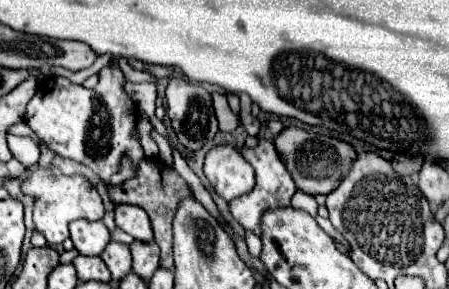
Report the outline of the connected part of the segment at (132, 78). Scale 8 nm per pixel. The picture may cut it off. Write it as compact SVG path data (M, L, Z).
M120 58L118 64L120 64L120 68L122 68L122 72L124 72L124 76L126 76L128 82L156 82L156 78L152 78L148 72L134 70L134 68L128 64L126 58Z

